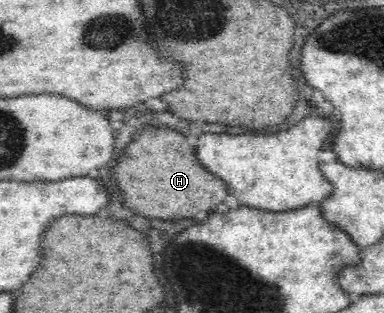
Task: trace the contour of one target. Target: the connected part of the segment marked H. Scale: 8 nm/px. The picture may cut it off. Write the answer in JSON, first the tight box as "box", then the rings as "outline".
{"box":[112,128,228,218],"outline":[[[146,128],[136,134],[114,168],[112,178],[124,206],[152,218],[188,218],[200,210],[212,210],[212,204],[222,204],[228,196],[226,184],[210,176],[194,160],[194,148],[186,144],[186,138],[166,128]]]}

